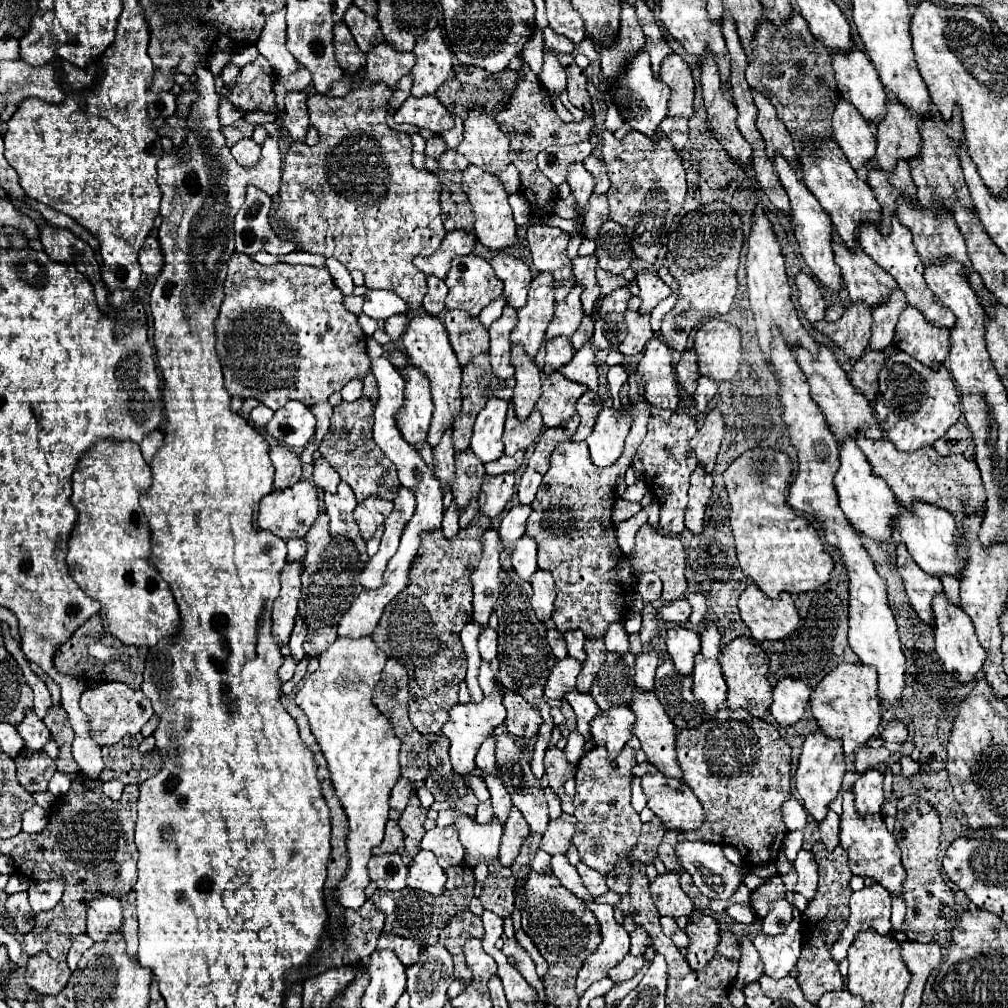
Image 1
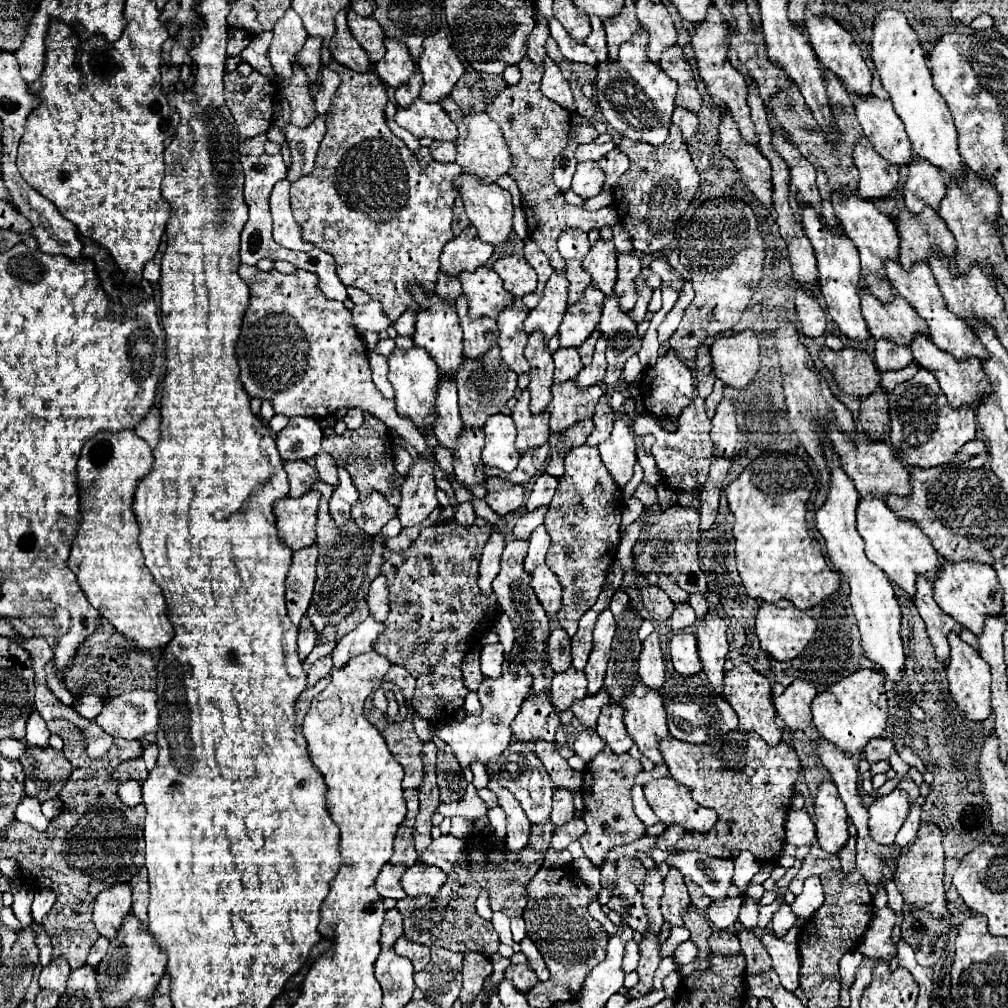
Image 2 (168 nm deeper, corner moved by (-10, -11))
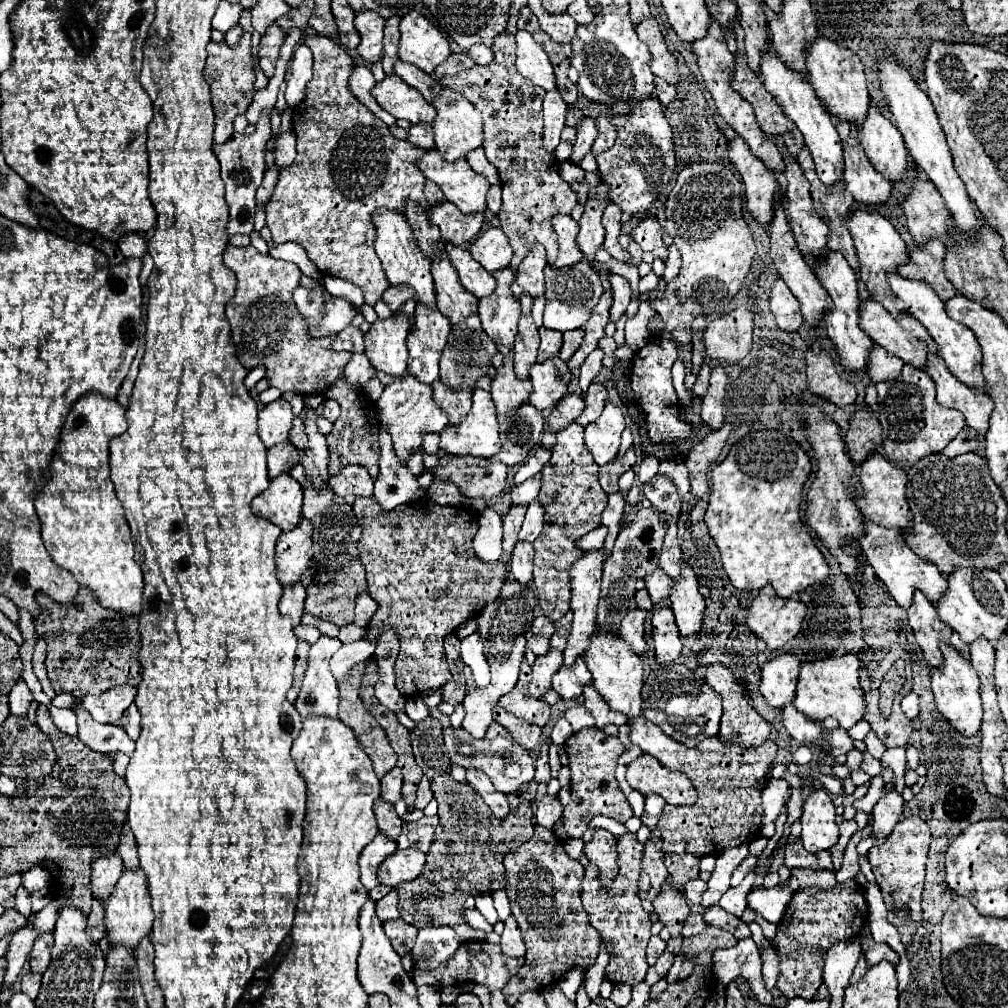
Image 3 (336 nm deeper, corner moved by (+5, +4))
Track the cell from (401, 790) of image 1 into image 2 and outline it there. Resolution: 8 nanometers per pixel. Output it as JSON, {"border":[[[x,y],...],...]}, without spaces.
{"border":[[[404,790],[404,800],[408,806],[406,818],[414,818],[418,814],[418,790]]]}

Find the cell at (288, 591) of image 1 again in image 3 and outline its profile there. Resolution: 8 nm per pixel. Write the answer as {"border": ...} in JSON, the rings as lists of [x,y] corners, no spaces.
{"border":[[[301,519],[293,531],[279,535],[275,547],[275,565],[277,565],[277,579],[283,587],[297,583],[305,573],[307,563],[313,555],[311,535],[313,525],[307,519]]]}

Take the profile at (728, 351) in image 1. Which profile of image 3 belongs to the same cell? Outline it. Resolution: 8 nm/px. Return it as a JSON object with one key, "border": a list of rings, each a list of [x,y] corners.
{"border":[[[745,307],[711,321],[703,331],[707,357],[719,359],[723,365],[739,363],[751,349],[753,313]]]}

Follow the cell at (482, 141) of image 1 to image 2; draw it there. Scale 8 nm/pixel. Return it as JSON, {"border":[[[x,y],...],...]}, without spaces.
{"border":[[[480,112],[480,114],[474,114],[474,116],[464,116],[464,122],[468,126],[468,134],[462,142],[456,144],[456,148],[458,148],[456,164],[466,174],[472,174],[472,176],[476,176],[484,182],[494,182],[498,176],[506,174],[508,168],[512,166],[512,162],[510,162],[512,158],[510,158],[508,146],[504,144],[502,132],[500,132],[498,124],[486,112]]]}

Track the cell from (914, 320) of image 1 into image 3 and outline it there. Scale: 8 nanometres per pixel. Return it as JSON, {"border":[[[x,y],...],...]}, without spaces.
{"border":[[[937,353],[929,355],[929,363],[927,363],[925,371],[937,385],[937,401],[943,407],[959,409],[965,415],[965,423],[971,429],[977,429],[981,435],[985,435],[985,431],[989,427],[991,411],[993,411],[991,397],[979,389],[973,389],[973,387],[957,381],[957,377],[953,377],[953,373],[949,373],[945,361],[941,361],[941,357]]]}

